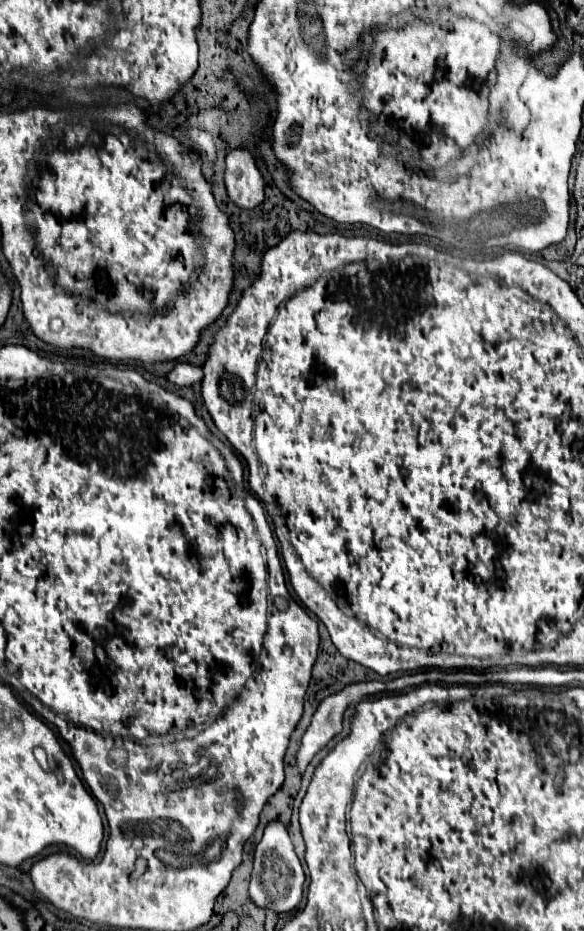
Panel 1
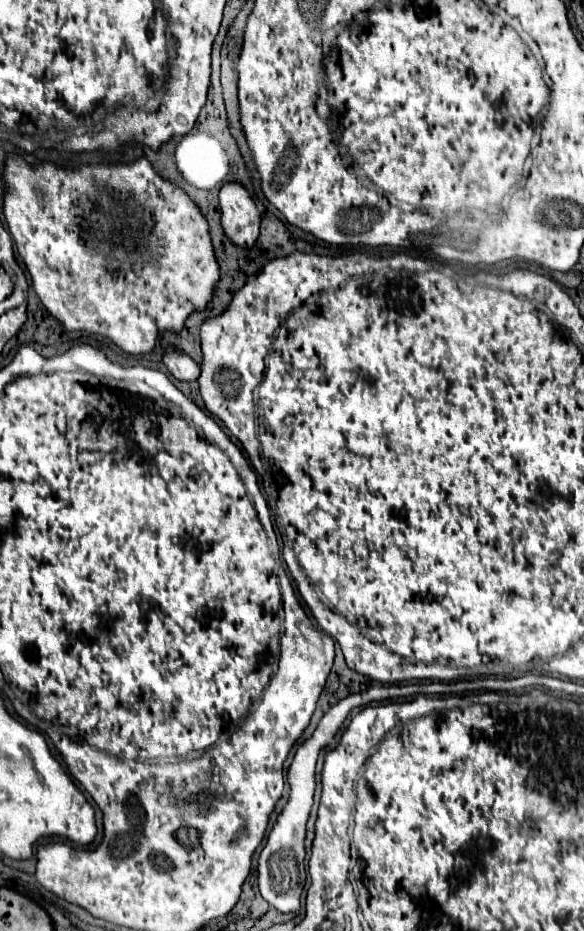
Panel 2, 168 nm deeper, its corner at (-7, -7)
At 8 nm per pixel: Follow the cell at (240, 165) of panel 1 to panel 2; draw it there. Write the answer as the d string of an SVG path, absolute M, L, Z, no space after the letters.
M226 182L220 190L222 228L240 246L252 246L258 238L262 214L256 200L240 182Z

